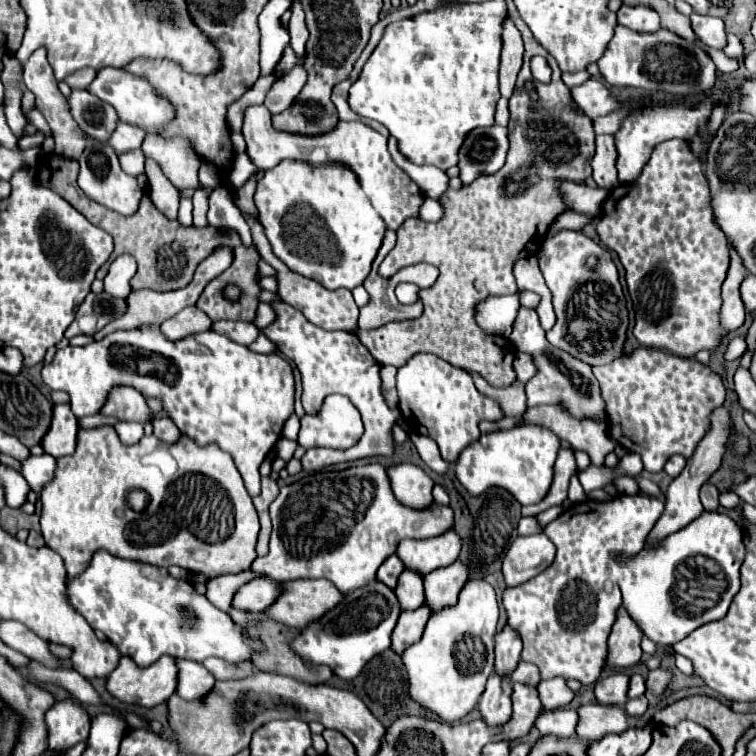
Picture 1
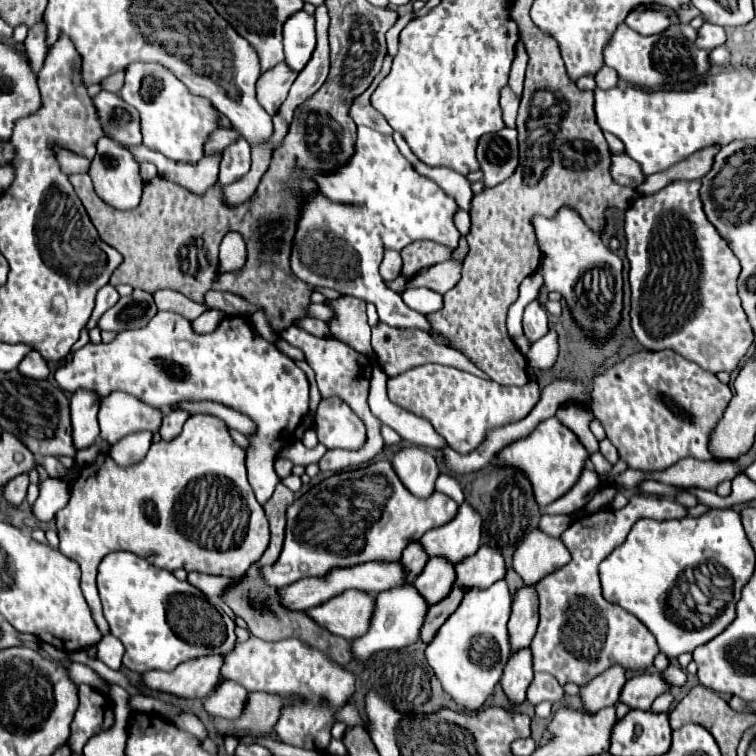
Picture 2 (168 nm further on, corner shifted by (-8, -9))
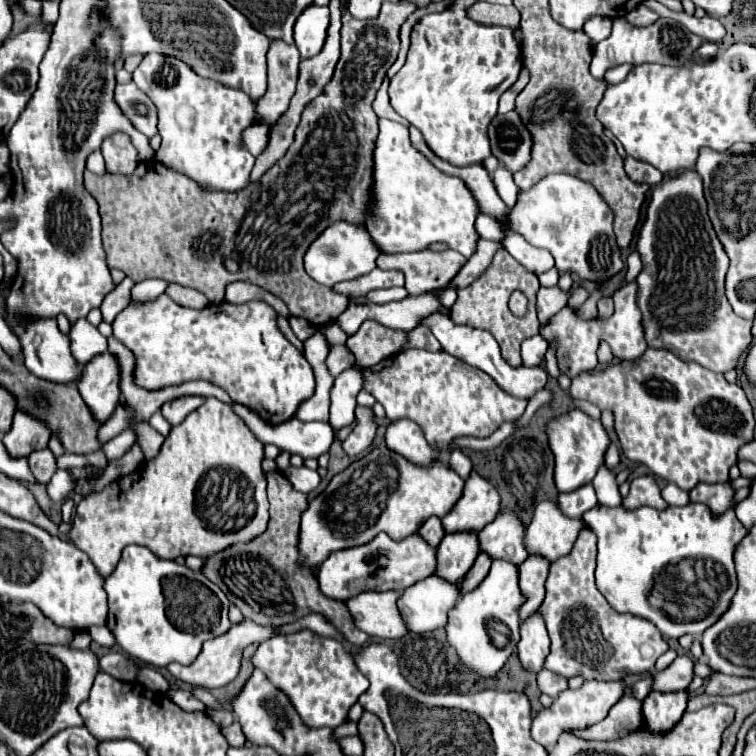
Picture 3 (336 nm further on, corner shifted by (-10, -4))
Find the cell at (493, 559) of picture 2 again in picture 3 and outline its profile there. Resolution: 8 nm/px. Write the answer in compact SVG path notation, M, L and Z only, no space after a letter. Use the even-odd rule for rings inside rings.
M502 510L494 522L478 532L480 552L488 554L492 560L506 558L506 562L514 562L516 566L528 558L522 538L524 526L510 510Z

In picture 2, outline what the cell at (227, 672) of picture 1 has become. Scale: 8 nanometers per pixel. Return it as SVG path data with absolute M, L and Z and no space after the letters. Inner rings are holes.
M250 637L246 643L238 643L232 653L226 655L222 677L240 681L248 691L262 691L284 697L284 709L276 723L276 733L288 745L302 749L326 749L332 735L330 729L336 719L336 711L350 701L354 693L356 677L354 673L340 667L324 651L310 647L300 639L282 639L282 641L262 641Z

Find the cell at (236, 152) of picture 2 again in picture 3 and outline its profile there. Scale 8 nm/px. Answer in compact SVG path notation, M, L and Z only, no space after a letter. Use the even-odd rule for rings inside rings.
M146 54L140 66L134 70L132 80L136 86L150 96L158 110L158 134L162 136L156 160L166 168L186 174L198 184L212 190L242 190L250 182L250 172L254 166L254 156L242 148L240 134L254 122L254 102L240 90L230 90L220 82L200 78L184 62L176 58L166 58L162 54Z

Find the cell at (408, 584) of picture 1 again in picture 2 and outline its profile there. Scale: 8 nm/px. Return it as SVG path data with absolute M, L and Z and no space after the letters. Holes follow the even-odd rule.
M436 557L430 559L424 571L414 579L414 587L420 591L420 595L424 595L424 599L428 599L428 603L434 605L452 591L454 581L456 581L454 565L444 557Z

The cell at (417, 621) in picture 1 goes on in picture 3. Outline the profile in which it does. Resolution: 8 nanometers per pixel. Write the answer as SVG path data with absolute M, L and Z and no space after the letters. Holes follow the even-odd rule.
M478 554L476 562L472 564L472 568L468 570L468 574L466 574L466 576L464 576L464 580L460 582L462 592L470 592L470 590L474 590L474 588L482 582L482 578L488 574L490 564L492 564L490 556L486 556L486 554Z

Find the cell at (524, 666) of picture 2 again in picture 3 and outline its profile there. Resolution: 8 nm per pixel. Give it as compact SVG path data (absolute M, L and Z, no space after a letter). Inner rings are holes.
M536 612L520 626L520 642L516 646L516 656L524 670L538 674L548 652L550 652L548 632L540 614Z

